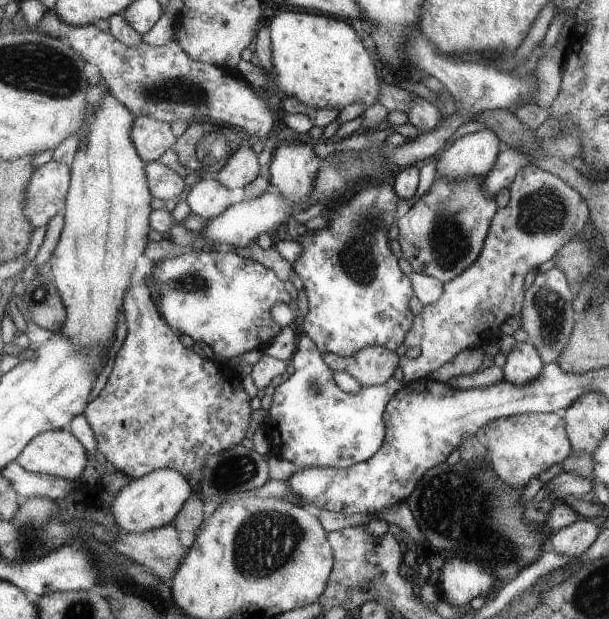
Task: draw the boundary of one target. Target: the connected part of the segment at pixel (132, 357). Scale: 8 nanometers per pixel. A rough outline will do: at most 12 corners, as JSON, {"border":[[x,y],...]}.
{"border":[[145,280],[83,414],[137,480],[196,492],[252,423],[242,373],[182,345]]}

